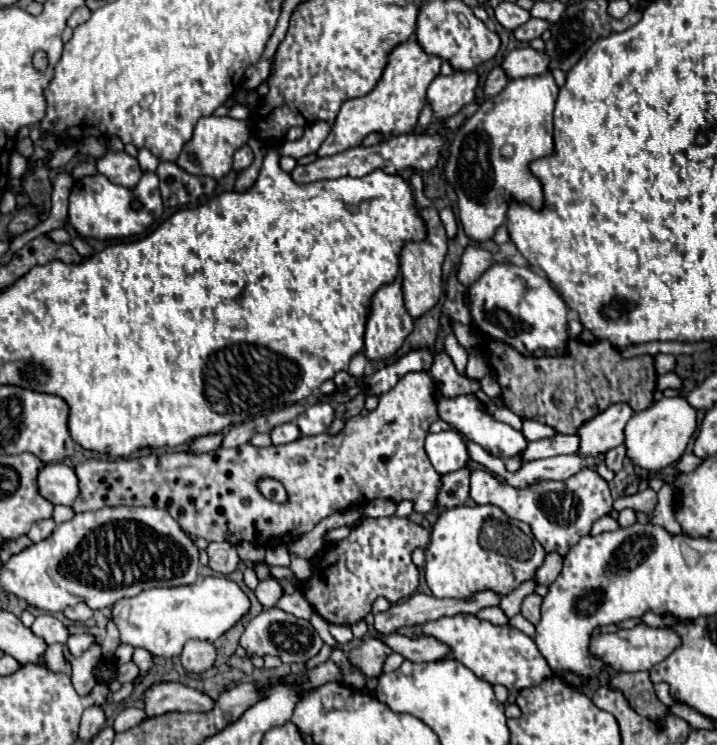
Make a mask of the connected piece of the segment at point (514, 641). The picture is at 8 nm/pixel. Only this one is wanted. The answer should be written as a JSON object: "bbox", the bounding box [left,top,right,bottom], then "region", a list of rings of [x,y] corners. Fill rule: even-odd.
{"bbox":[398,614,554,692],"region":[[[458,614],[452,618],[440,618],[422,626],[410,626],[410,628],[402,628],[398,630],[400,634],[406,636],[434,636],[440,642],[448,644],[452,648],[452,654],[448,658],[454,658],[458,662],[462,662],[464,666],[468,666],[478,678],[484,678],[490,684],[502,684],[506,686],[510,692],[518,692],[530,686],[540,684],[544,678],[554,676],[554,672],[548,668],[546,660],[542,658],[542,654],[538,652],[534,640],[530,636],[526,636],[524,632],[520,632],[518,628],[504,624],[504,626],[492,626],[490,622],[478,620],[476,616],[470,614]]]}

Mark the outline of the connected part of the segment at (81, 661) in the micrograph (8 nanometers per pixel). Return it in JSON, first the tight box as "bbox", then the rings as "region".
{"bbox":[65,644,101,695],"region":[[[93,644],[80,657],[72,656],[65,650],[66,658],[70,660],[72,673],[71,681],[79,695],[86,695],[96,685],[96,679],[92,674],[94,664],[101,660],[101,647],[99,644]]]}

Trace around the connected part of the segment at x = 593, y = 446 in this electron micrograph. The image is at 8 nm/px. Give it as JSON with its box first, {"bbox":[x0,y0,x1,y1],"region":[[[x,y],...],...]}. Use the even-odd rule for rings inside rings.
{"bbox":[580,402,632,456],"region":[[[626,402],[612,404],[608,410],[600,412],[596,418],[580,426],[580,454],[592,456],[598,452],[608,452],[624,442],[624,426],[632,418],[632,406]]]}

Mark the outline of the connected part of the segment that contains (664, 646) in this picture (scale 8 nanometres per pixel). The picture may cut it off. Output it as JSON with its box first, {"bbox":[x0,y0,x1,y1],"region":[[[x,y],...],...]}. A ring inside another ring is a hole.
{"bbox":[590,624,680,672],"region":[[[638,624],[630,630],[618,630],[614,634],[596,634],[592,638],[590,650],[598,658],[602,658],[608,666],[620,670],[620,672],[638,672],[638,670],[650,670],[654,664],[662,662],[672,650],[680,646],[680,636],[672,628],[650,628],[646,624]]]}

